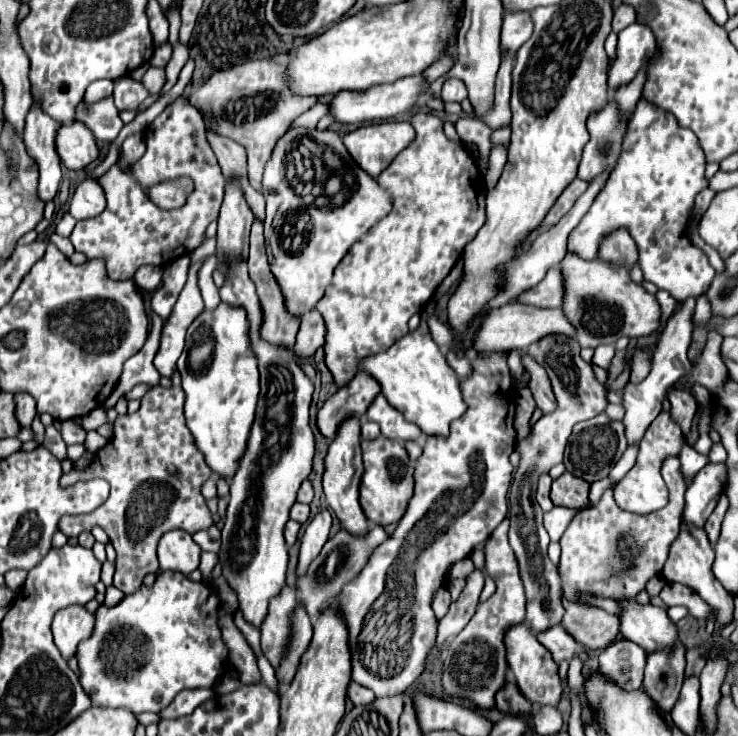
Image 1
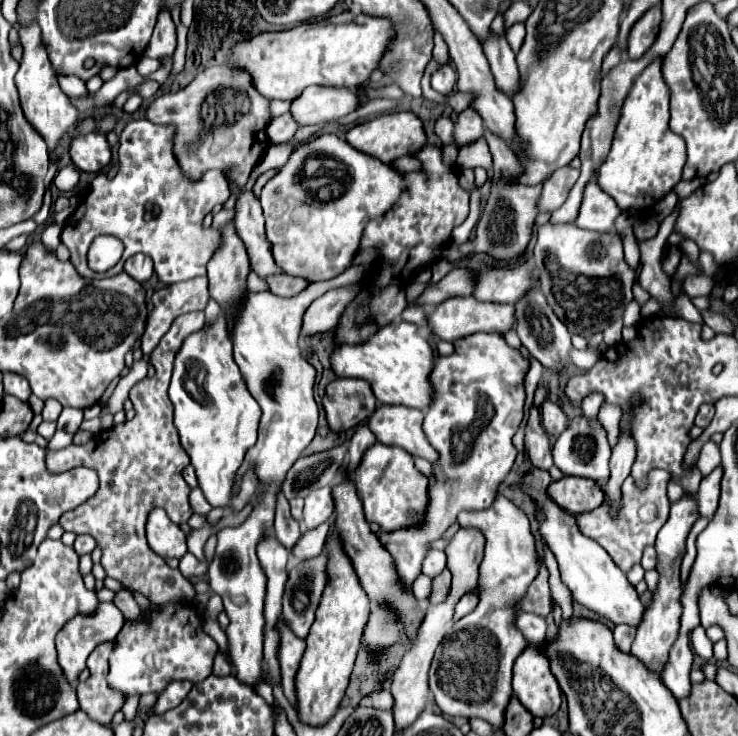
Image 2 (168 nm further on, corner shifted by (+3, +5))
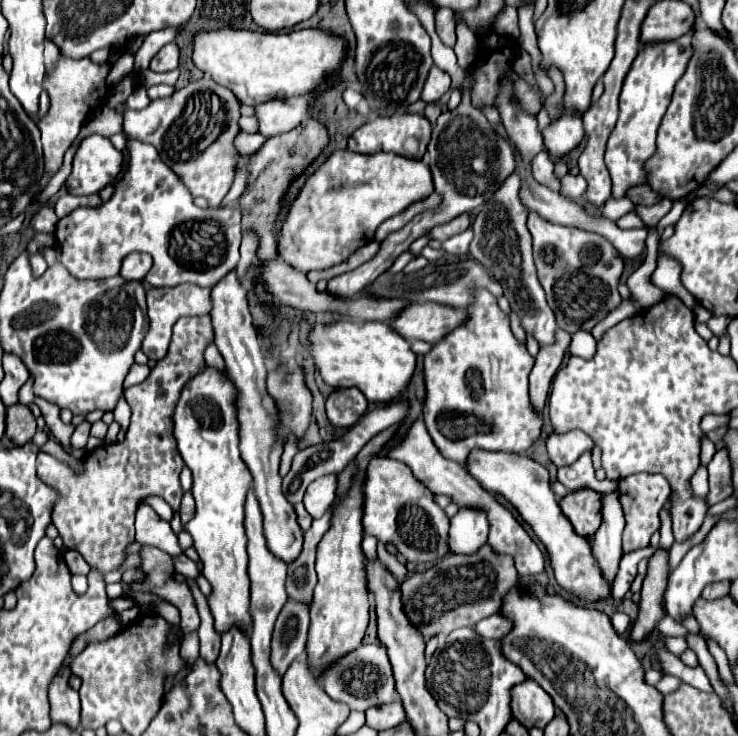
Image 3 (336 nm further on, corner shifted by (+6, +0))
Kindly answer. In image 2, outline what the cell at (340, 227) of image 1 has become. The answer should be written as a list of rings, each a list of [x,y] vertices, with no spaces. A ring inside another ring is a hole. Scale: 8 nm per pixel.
[[[327,133],[299,145],[259,197],[275,263],[287,275],[299,275],[311,279],[311,283],[341,275],[359,249],[367,223],[385,215],[403,191],[403,173],[373,155],[357,151],[337,135]],[[311,155],[333,161],[321,189],[315,189],[315,179],[305,175],[305,163]]]

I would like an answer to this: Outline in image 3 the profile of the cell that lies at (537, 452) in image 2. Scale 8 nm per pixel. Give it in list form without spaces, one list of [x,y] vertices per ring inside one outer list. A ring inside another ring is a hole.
[[[558,330],[556,332],[556,344],[552,344],[548,348],[540,348],[540,352],[536,356],[536,364],[530,372],[530,404],[532,404],[534,412],[540,416],[542,416],[544,406],[546,406],[550,382],[566,358],[570,340],[572,338],[568,332]]]

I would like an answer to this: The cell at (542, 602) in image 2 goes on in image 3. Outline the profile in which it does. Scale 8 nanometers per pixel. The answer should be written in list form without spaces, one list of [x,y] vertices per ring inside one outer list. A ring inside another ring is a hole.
[[[486,544],[476,556],[448,556],[428,570],[412,574],[402,584],[402,600],[412,624],[416,624],[424,638],[430,638],[434,634],[446,636],[446,632],[460,626],[472,626],[486,616],[500,614],[504,598],[512,590],[520,590],[512,560],[508,556],[496,556]]]

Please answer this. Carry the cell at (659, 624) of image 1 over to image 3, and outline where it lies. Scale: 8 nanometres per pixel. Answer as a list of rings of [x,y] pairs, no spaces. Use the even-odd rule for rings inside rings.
[[[472,452],[468,458],[468,472],[488,488],[488,492],[498,492],[502,494],[518,512],[520,516],[532,526],[534,534],[540,538],[544,544],[556,582],[564,590],[572,592],[584,602],[604,602],[610,598],[610,584],[604,578],[594,554],[592,546],[584,536],[578,536],[564,516],[564,512],[558,506],[558,500],[550,488],[550,476],[548,470],[528,458],[526,454],[520,456],[508,456],[504,452]]]

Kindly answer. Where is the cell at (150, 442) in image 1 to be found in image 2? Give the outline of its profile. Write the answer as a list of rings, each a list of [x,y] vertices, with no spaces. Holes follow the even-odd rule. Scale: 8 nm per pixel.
[[[203,311],[183,313],[173,321],[171,329],[151,353],[155,375],[141,379],[129,391],[129,399],[137,413],[133,421],[125,421],[123,425],[97,433],[85,445],[69,445],[61,451],[47,451],[49,471],[89,467],[99,475],[99,491],[87,499],[87,503],[67,511],[59,521],[61,527],[75,535],[93,535],[97,547],[101,549],[101,565],[105,573],[113,579],[119,579],[125,587],[143,593],[157,605],[167,605],[173,601],[193,603],[195,597],[193,585],[179,573],[179,569],[167,567],[165,561],[155,557],[147,545],[145,519],[153,507],[163,507],[167,515],[179,523],[187,523],[191,517],[191,507],[187,501],[189,485],[183,479],[183,469],[189,465],[189,455],[179,443],[179,435],[173,425],[173,405],[167,389],[171,383],[173,361],[183,345],[183,339],[199,331],[203,325]]]

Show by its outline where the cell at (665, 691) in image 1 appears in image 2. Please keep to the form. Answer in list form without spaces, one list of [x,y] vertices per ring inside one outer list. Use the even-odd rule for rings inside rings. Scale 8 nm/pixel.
[[[681,497],[679,503],[671,505],[671,515],[667,519],[667,523],[663,525],[663,529],[657,535],[655,541],[655,549],[657,549],[657,573],[659,573],[659,583],[655,587],[655,591],[651,593],[651,605],[645,609],[643,613],[643,623],[639,623],[637,627],[637,635],[635,641],[631,645],[631,653],[637,659],[643,659],[643,663],[647,663],[647,667],[651,671],[661,673],[663,663],[667,661],[669,649],[675,643],[677,631],[679,631],[679,617],[681,617],[681,579],[679,579],[679,567],[681,567],[681,559],[685,555],[685,539],[687,533],[691,531],[695,519],[699,517],[697,511],[697,503],[693,497]]]

